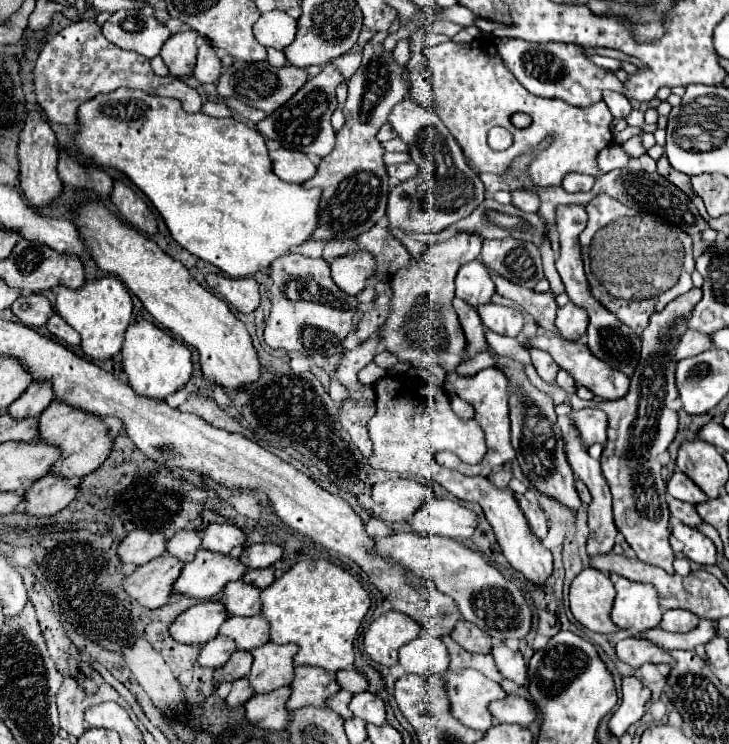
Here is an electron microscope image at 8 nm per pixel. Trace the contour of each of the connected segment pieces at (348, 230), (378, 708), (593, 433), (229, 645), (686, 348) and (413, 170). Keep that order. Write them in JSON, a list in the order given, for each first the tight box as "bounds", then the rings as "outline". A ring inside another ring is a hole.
[{"bounds":[304,42,410,240],"outline":[[[366,42],[362,50],[362,66],[348,80],[348,98],[342,106],[346,116],[344,126],[336,132],[334,150],[322,158],[316,176],[310,178],[304,186],[320,186],[320,224],[314,232],[314,240],[332,240],[332,238],[356,238],[366,232],[386,214],[388,202],[388,174],[382,162],[384,146],[378,142],[376,134],[386,122],[390,110],[402,102],[410,86],[402,82],[402,66],[382,50],[382,44]],[[340,184],[342,184],[342,204],[340,204]]]},{"bounds":[350,692,386,726],"outline":[[[360,692],[350,700],[350,710],[354,712],[354,716],[374,724],[374,726],[382,726],[386,722],[386,706],[384,700],[372,692]]]},{"bounds":[570,408,608,446],"outline":[[[584,408],[584,410],[572,410],[570,412],[572,424],[580,430],[582,442],[586,446],[600,442],[606,442],[606,428],[608,428],[608,418],[602,410],[598,408]]]},{"bounds":[198,636,236,668],"outline":[[[216,636],[214,640],[210,640],[208,644],[202,646],[200,656],[198,656],[198,664],[200,666],[210,666],[210,668],[220,668],[228,662],[228,658],[236,652],[234,640],[226,638],[226,636]]]},{"bounds":[674,330,712,360],"outline":[[[688,330],[678,346],[674,348],[674,358],[676,360],[682,360],[686,356],[694,356],[694,354],[700,354],[700,352],[706,352],[712,348],[712,342],[710,342],[710,334],[698,334],[698,330]]]},{"bounds":[388,162,418,182],"outline":[[[406,162],[406,164],[394,164],[394,166],[388,166],[388,174],[398,178],[400,182],[408,180],[408,178],[414,178],[414,174],[418,174],[418,166],[414,166],[414,162]]]}]

